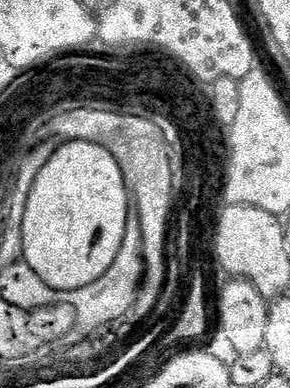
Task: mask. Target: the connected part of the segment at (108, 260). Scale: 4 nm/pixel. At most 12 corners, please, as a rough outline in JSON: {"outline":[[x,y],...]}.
{"outline":[[60,144],[23,213],[53,291],[99,281],[131,227],[111,153]]}

